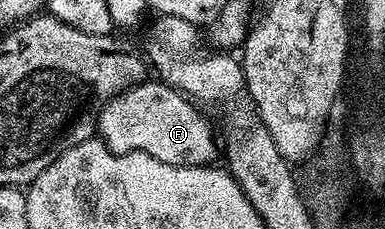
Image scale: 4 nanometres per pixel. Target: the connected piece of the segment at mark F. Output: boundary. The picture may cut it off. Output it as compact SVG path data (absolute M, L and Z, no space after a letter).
M146 80L104 103L97 117L97 129L112 154L138 150L155 160L163 160L163 164L207 166L218 156L219 142L213 139L212 124L200 112L180 91L160 80Z

